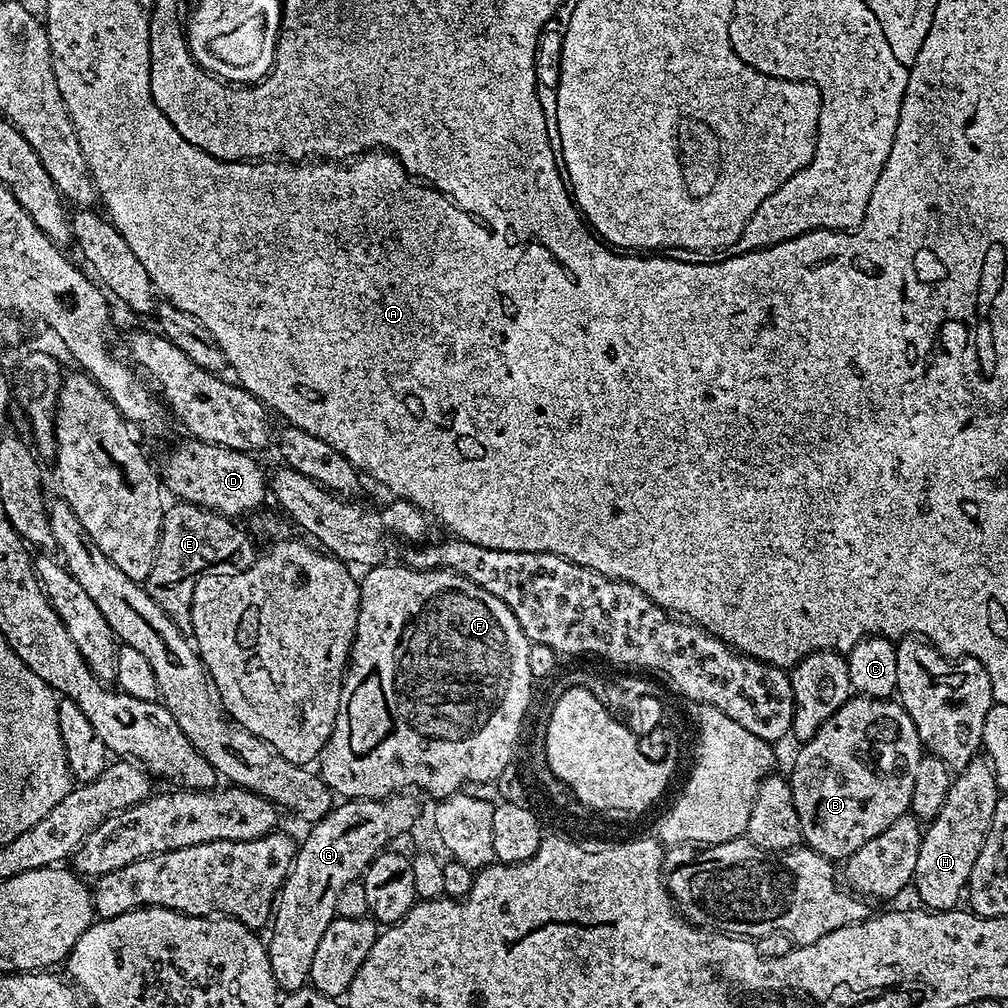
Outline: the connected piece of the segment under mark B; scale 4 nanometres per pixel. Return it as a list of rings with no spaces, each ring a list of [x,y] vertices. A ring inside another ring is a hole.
[[[853,695],[822,724],[822,730],[818,730],[812,740],[803,741],[799,748],[800,753],[792,764],[790,783],[803,843],[829,860],[847,861],[849,856],[866,846],[870,838],[878,838],[882,830],[911,809],[914,774],[918,774],[922,745],[910,714],[906,714],[895,699],[875,700]]]

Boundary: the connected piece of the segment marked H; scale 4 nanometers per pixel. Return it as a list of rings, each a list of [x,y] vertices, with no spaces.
[[[983,759],[971,760],[965,768],[955,773],[946,802],[942,810],[923,829],[918,850],[918,866],[914,866],[914,889],[916,896],[925,909],[933,912],[951,912],[961,903],[965,895],[970,870],[978,862],[982,842],[990,830],[994,818],[994,806],[1002,799],[1002,793],[996,787],[992,765]]]

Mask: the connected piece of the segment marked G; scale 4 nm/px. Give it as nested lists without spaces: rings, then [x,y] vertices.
[[[412,794],[388,796],[385,800],[350,800],[337,803],[332,811],[315,821],[305,838],[299,845],[296,861],[292,863],[284,885],[280,888],[278,899],[274,905],[274,915],[270,920],[272,941],[267,941],[270,970],[274,974],[274,982],[281,993],[297,992],[309,983],[310,966],[314,966],[314,954],[318,950],[318,942],[322,942],[322,934],[326,934],[326,926],[337,919],[336,903],[338,894],[342,894],[342,886],[360,880],[371,866],[376,856],[389,847],[391,840],[399,838],[416,824],[420,816],[420,804]]]

